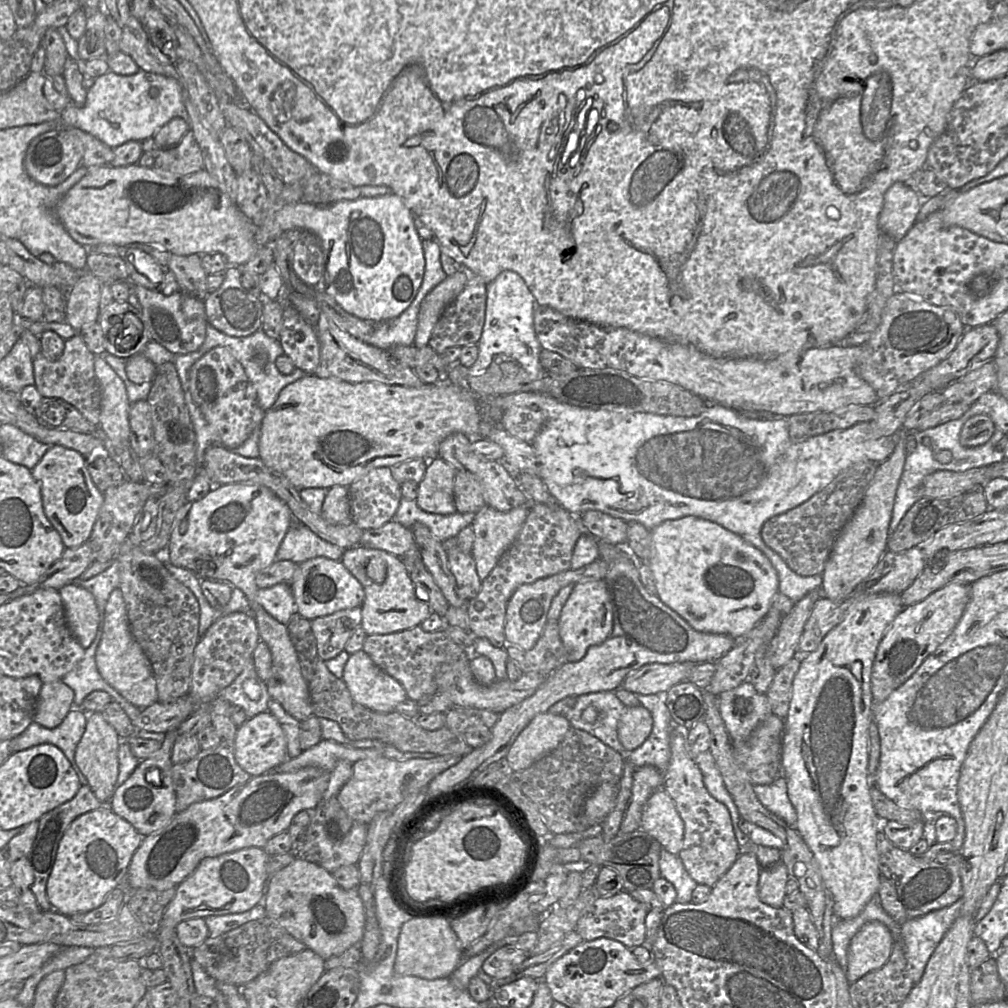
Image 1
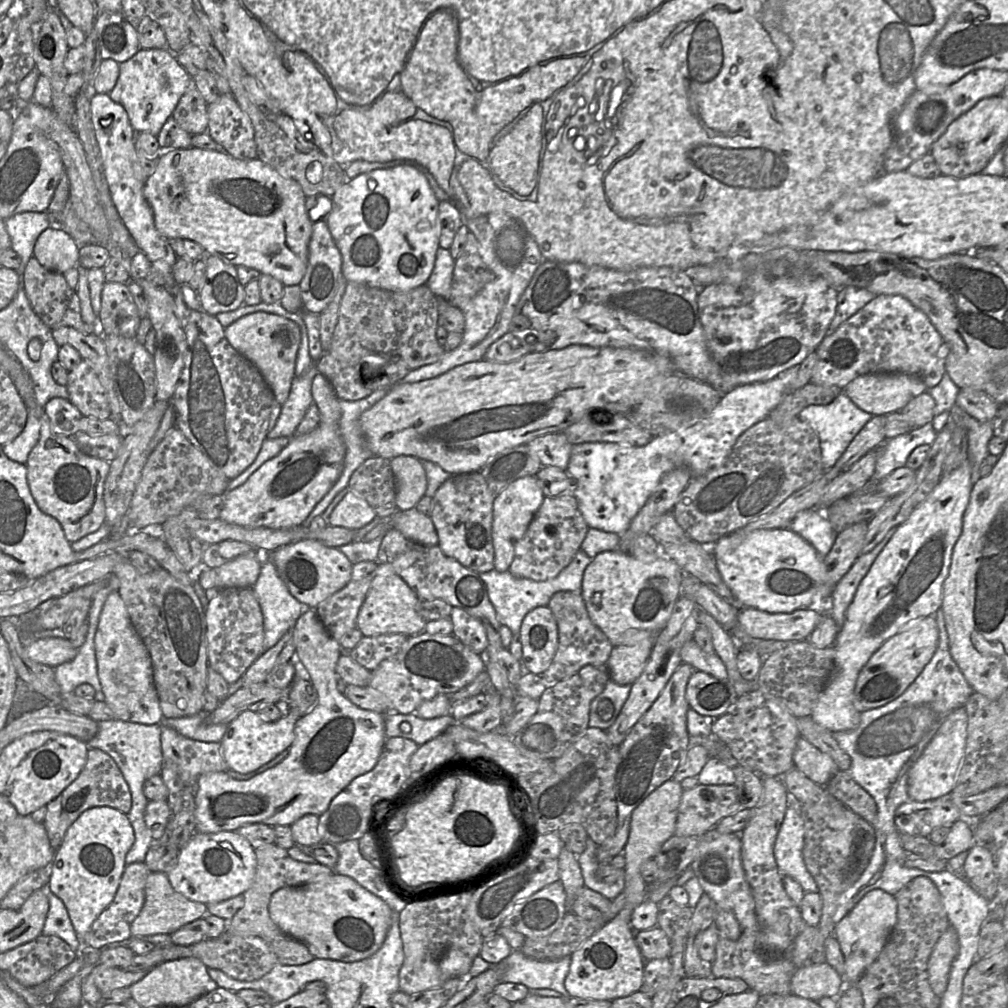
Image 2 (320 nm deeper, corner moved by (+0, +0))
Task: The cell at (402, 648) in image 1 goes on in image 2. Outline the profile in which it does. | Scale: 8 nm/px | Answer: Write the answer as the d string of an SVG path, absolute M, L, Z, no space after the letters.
M401 633L363 636L356 647L345 652L352 660L373 671L382 661L397 654L408 638Z

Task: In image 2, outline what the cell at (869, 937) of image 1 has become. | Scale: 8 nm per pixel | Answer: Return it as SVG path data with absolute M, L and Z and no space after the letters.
M873 889L846 914L834 929L845 960L845 985L856 984L868 966L876 960L885 946L897 921L897 902L894 896L882 889Z

